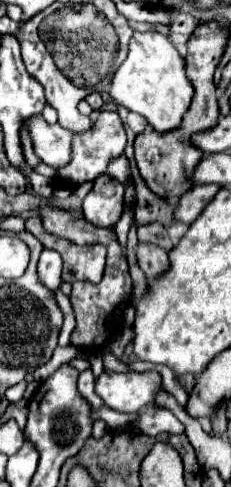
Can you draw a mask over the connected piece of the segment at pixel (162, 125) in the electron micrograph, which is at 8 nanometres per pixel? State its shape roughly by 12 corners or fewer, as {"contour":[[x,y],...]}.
{"contour":[[134,33],[110,95],[156,131],[180,127],[194,87],[168,37]]}

